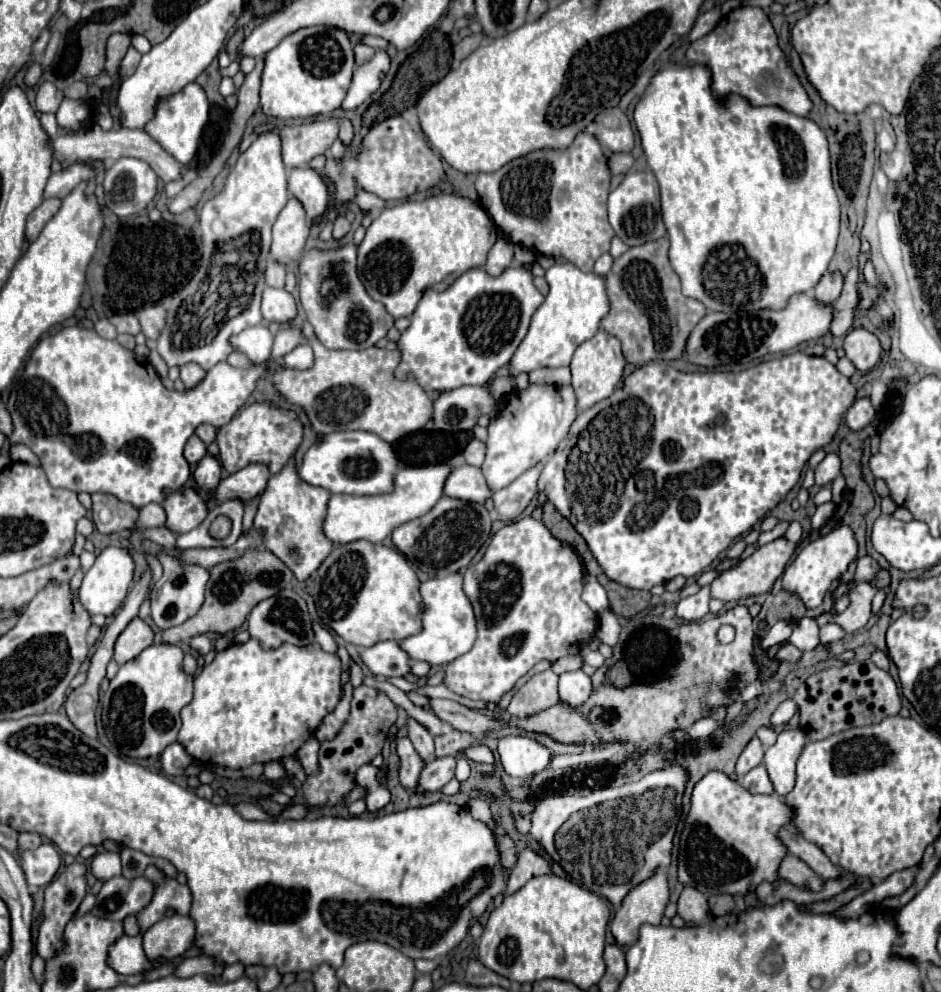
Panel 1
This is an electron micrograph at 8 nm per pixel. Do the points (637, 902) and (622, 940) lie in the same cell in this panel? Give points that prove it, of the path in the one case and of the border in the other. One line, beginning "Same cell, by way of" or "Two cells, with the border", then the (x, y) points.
Same cell, by way of (631, 921)

